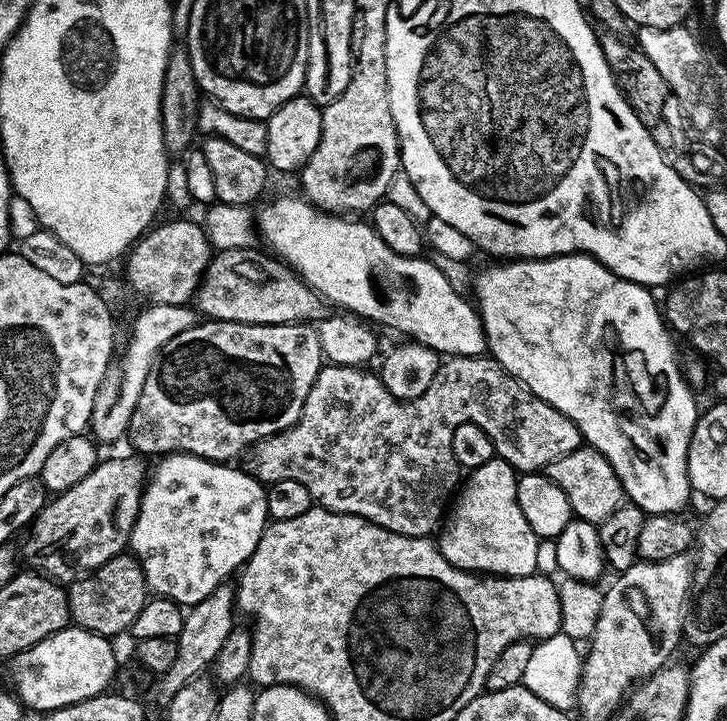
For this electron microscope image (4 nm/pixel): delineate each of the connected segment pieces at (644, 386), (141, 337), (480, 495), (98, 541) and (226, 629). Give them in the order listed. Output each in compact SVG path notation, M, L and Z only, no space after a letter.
M583 254L546 256L542 260L492 262L489 268L481 270L480 276L478 272L474 280L474 292L475 288L478 320L484 325L488 352L492 359L499 362L513 378L521 380L534 395L542 398L542 402L550 402L550 406L566 414L574 422L574 426L578 426L583 443L589 448L598 449L606 462L614 466L614 474L618 474L624 487L624 495L631 503L637 504L649 516L683 513L688 504L688 496L693 495L692 483L688 480L688 447L696 425L698 407L696 408L696 400L692 397L694 389L686 379L685 369L682 364L680 368L676 361L676 348L672 345L673 333L666 327L661 309L651 297L649 289L643 284L623 280L606 265L599 264L593 256Z
M148 304L145 309L145 312L132 324L132 333L128 336L128 345L125 346L124 357L120 360L120 385L115 388L111 382L105 383L94 402L90 432L101 445L125 439L130 418L134 414L134 406L138 398L142 398L142 386L146 386L146 374L150 374L150 366L159 354L160 347L170 342L170 338L182 334L182 330L190 330L198 322L195 307L188 304L178 306Z
M493 458L490 462L486 462L486 466L478 466L471 469L467 473L468 481L464 484L464 489L460 492L460 497L455 497L454 503L451 505L450 511L447 513L446 519L443 521L442 527L439 529L438 547L441 554L447 558L456 568L465 568L467 572L477 574L491 574L494 576L531 576L537 571L536 559L540 556L541 541L534 534L534 530L530 530L530 522L526 522L526 518L522 514L522 506L518 506L518 486L516 485L518 473L515 468L510 467L505 460Z
M135 455L132 456L112 456L109 460L101 459L96 468L90 470L90 474L82 478L82 482L78 482L78 486L70 486L70 490L49 499L36 519L32 521L30 531L23 537L25 540L22 560L23 563L24 560L28 563L25 565L31 571L43 573L57 582L71 582L79 580L81 576L87 576L89 572L110 562L110 558L121 555L129 547L146 483L146 468L144 472L143 462L135 460L135 458L140 459Z
M225 582L219 584L202 602L191 605L184 613L184 625L179 636L175 637L178 646L178 658L174 658L170 670L166 670L157 680L156 696L161 702L167 702L172 699L186 682L190 682L194 677L201 675L213 662L222 650L222 642L232 633L234 621L232 621L232 612L236 603L236 590L231 583Z

